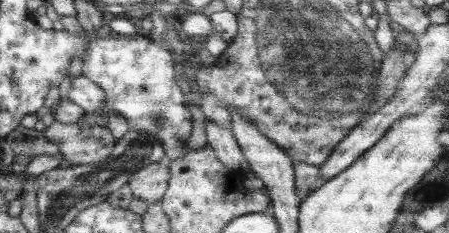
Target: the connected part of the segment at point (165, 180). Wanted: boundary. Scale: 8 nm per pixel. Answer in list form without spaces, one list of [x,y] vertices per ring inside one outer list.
[[[155,162],[132,174],[127,186],[135,199],[151,206],[155,202],[161,202],[169,185],[169,176],[169,168]]]

